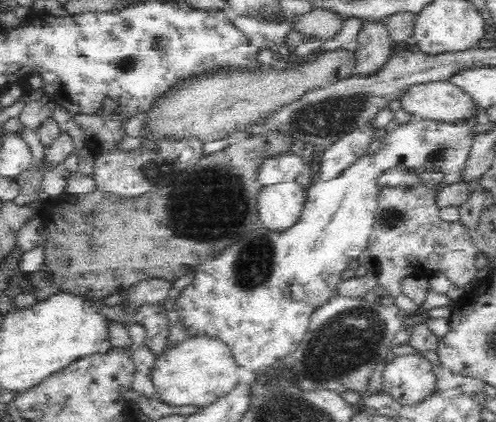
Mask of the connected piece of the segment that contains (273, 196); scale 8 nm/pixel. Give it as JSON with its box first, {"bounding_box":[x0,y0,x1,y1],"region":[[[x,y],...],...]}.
{"bounding_box":[257,180,304,233],"region":[[[296,180],[262,187],[257,198],[259,226],[280,233],[292,228],[304,206],[304,192]]]}

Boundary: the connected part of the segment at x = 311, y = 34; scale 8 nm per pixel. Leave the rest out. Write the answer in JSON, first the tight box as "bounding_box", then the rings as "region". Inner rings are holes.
{"bounding_box":[289,9,342,43],"region":[[[313,9],[307,13],[290,16],[289,30],[296,32],[304,41],[314,39],[325,43],[340,34],[342,18],[332,11]]]}

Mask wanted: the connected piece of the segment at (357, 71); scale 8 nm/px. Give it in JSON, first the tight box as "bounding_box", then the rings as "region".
{"bounding_box":[349,21,392,76],"region":[[[362,21],[356,36],[355,63],[349,76],[374,76],[392,58],[392,40],[384,22]]]}

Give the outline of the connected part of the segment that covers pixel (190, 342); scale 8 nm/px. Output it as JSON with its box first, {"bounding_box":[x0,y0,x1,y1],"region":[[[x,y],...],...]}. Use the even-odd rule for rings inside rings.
{"bounding_box":[151,337,239,406],"region":[[[189,337],[162,353],[151,369],[155,392],[162,402],[172,406],[192,404],[208,406],[224,398],[239,384],[237,369],[230,348],[222,340],[213,337]]]}

